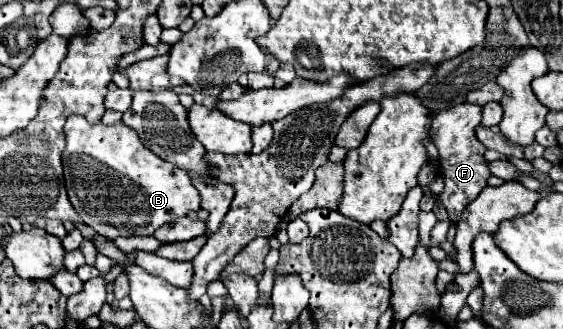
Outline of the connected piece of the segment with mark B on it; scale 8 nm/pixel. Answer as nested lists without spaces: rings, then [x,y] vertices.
[[[70,115],[64,125],[66,135],[66,151],[62,155],[64,163],[64,179],[66,191],[70,197],[72,207],[82,217],[86,225],[90,225],[98,235],[116,239],[116,237],[130,237],[130,235],[152,235],[158,227],[166,223],[174,223],[180,217],[188,215],[190,211],[200,209],[200,195],[192,185],[186,171],[166,163],[152,151],[148,151],[136,131],[126,127],[122,121],[116,125],[90,125],[82,115]]]

